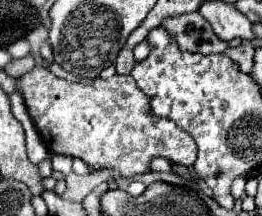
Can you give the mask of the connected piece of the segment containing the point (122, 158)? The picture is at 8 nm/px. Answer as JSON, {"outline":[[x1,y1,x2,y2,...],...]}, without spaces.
{"outline":[[37,64,31,72,17,78,17,90,23,94,45,146,53,154,81,158,91,170,115,170,123,178,133,178,149,172,149,164,157,156,187,168,191,168,197,158,193,136,181,130,173,120,155,116,149,98,141,94,129,74,115,74,111,80,95,78,91,84,81,84,61,80,43,64]]}

